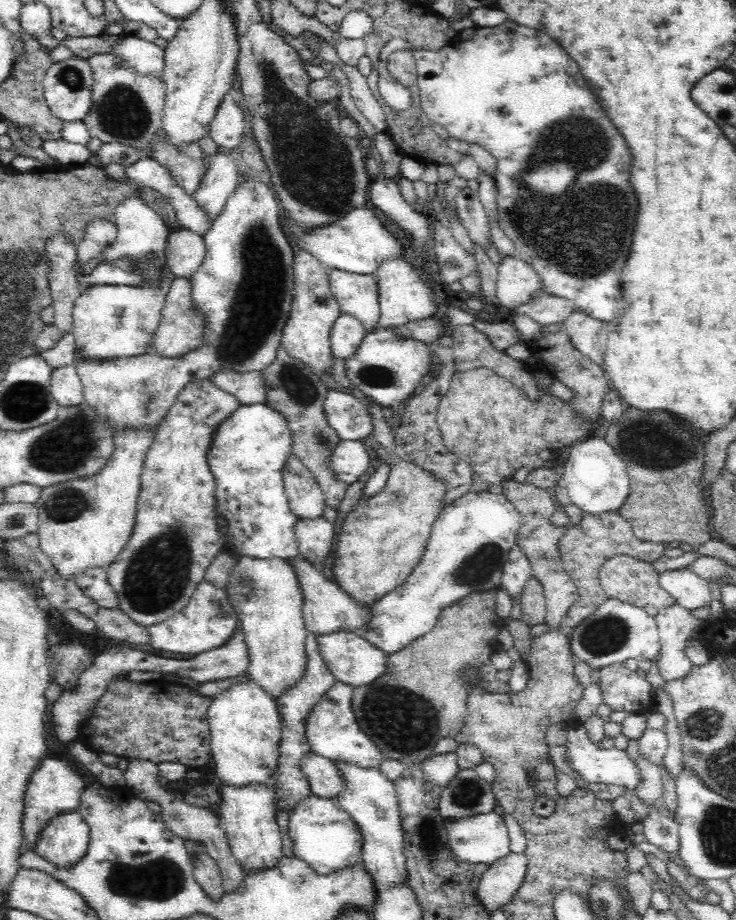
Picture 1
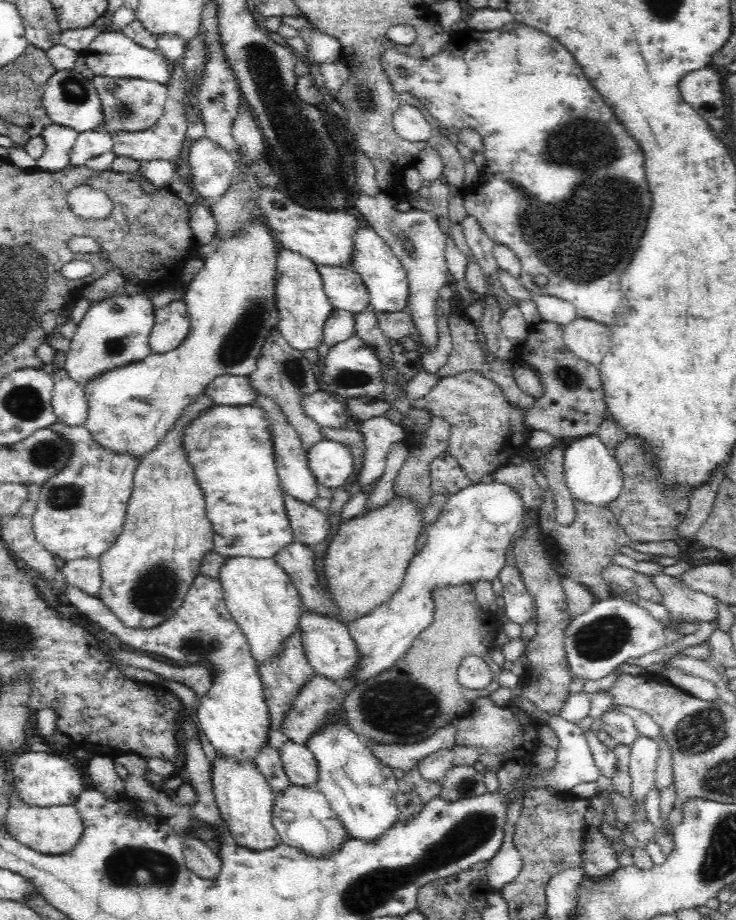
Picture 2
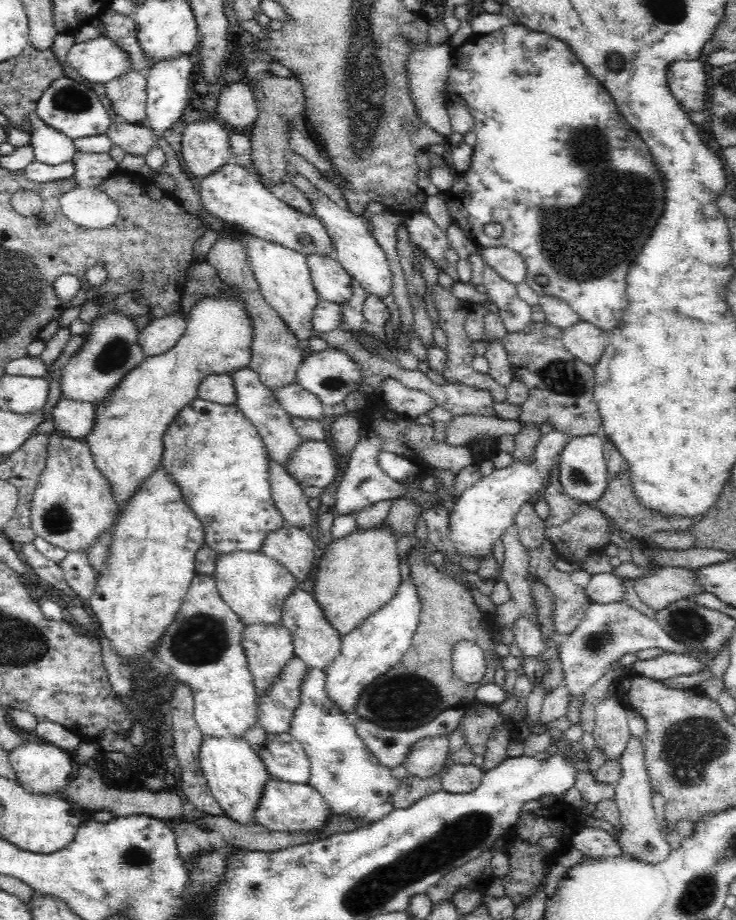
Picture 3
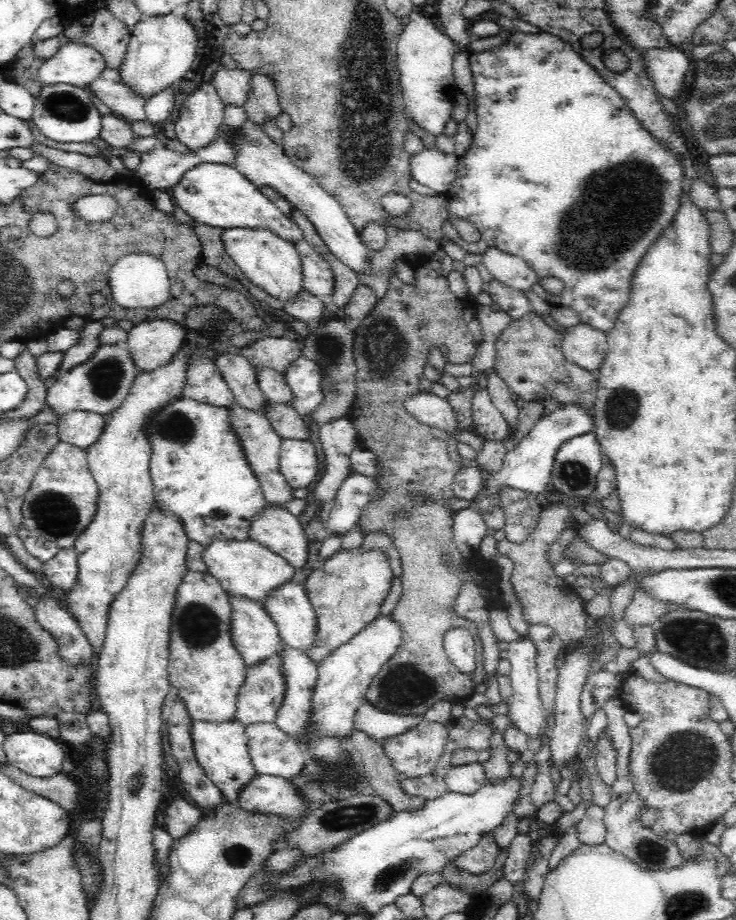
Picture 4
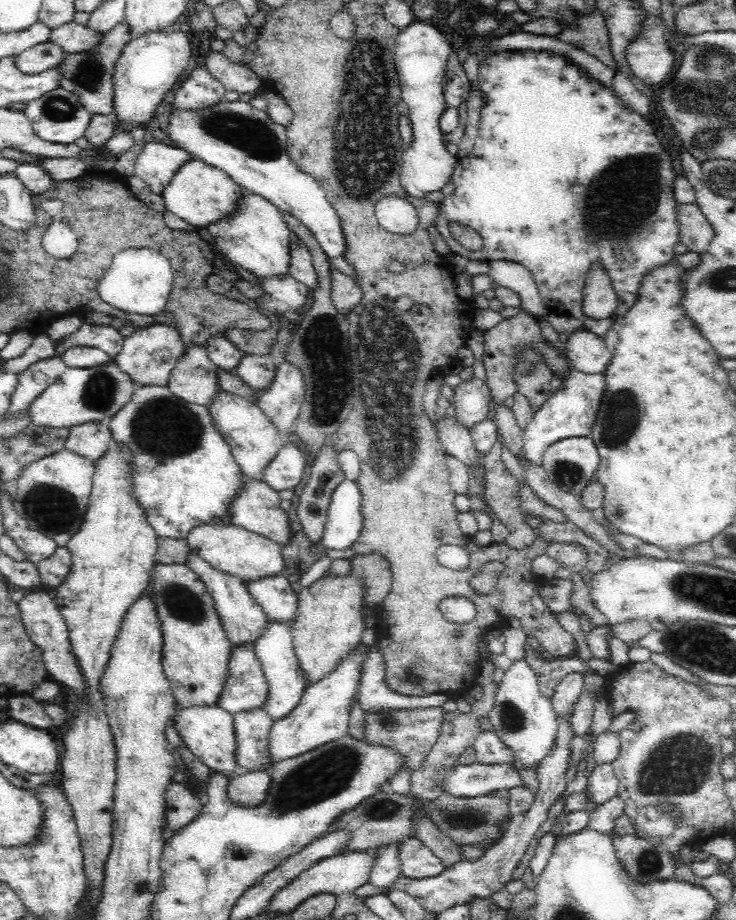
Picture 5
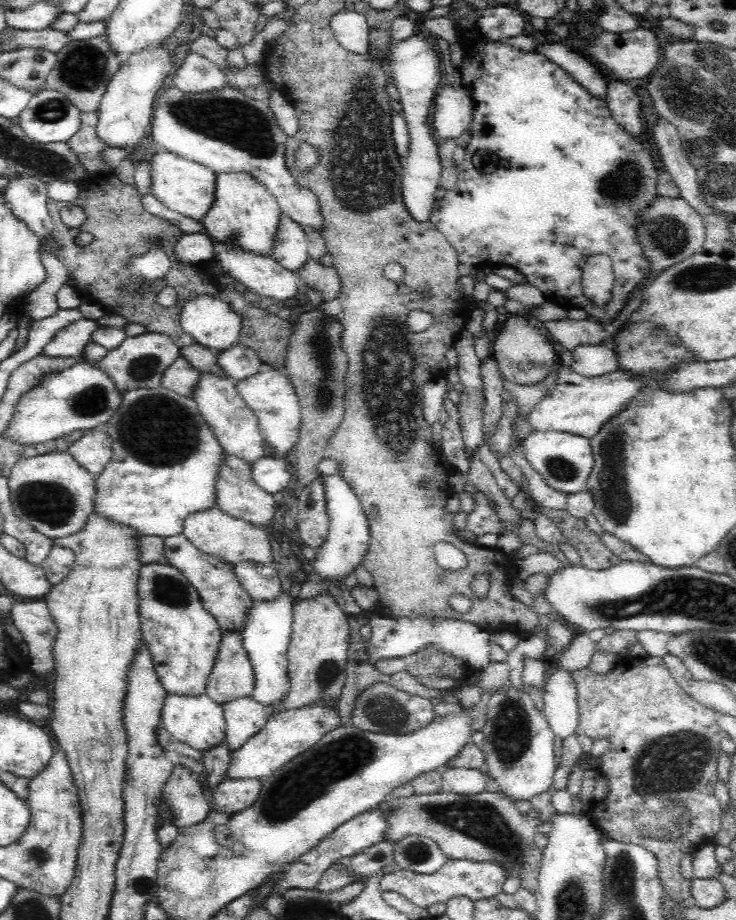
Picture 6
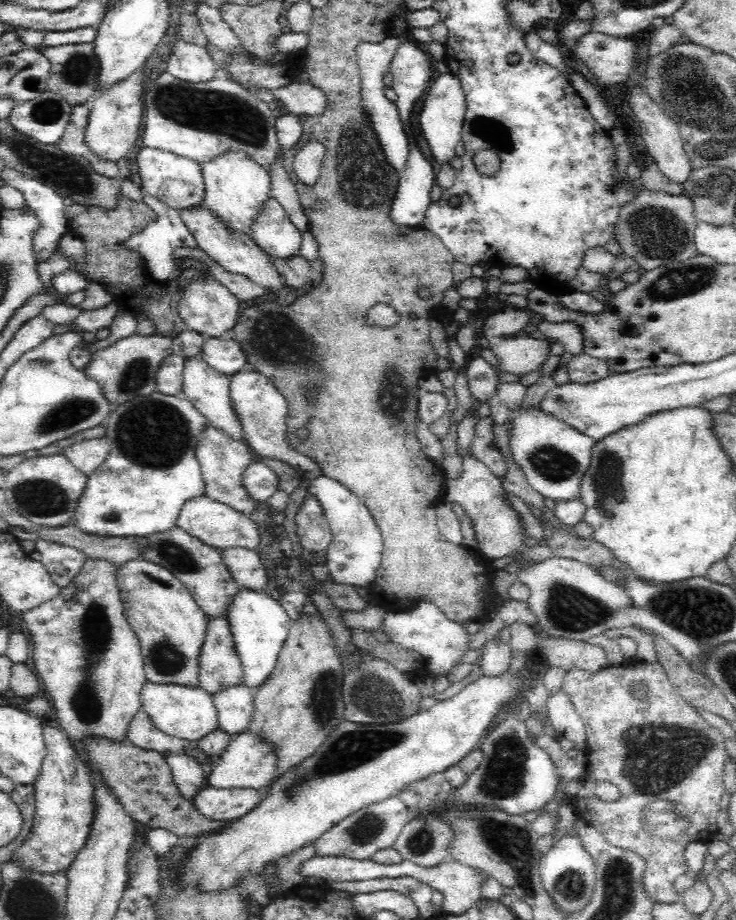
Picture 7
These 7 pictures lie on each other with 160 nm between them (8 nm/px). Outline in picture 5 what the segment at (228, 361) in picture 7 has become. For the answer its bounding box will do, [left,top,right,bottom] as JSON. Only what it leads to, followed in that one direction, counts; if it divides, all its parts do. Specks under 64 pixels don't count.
[235,354,276,390]

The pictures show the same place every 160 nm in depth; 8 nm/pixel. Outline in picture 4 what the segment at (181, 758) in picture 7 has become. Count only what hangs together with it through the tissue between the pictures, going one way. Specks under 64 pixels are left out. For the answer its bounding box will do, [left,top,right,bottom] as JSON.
[164,798,205,839]

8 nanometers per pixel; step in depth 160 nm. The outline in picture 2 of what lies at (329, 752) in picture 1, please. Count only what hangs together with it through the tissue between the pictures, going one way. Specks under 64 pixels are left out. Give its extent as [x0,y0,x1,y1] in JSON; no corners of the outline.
[280,673,347,745]

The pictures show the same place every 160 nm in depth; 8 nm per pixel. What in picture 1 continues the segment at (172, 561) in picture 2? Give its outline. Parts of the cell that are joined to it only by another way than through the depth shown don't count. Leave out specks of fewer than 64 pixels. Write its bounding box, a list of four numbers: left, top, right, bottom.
[106,380,241,626]

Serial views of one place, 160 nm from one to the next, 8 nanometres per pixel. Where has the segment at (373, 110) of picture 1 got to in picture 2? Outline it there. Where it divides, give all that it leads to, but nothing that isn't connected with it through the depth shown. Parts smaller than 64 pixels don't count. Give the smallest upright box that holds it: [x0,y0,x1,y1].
[298,26,340,63]

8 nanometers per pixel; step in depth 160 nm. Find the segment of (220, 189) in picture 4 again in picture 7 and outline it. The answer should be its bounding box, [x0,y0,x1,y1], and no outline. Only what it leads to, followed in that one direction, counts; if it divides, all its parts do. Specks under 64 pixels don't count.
[136,148,204,210]

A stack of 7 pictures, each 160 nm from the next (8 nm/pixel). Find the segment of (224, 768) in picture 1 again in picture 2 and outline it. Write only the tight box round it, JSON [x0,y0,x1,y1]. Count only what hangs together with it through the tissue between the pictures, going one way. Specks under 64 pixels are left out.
[61,574,271,760]

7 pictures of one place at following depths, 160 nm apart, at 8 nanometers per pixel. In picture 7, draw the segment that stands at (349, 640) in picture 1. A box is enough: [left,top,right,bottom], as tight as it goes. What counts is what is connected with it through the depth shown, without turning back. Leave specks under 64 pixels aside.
[220,546,268,592]

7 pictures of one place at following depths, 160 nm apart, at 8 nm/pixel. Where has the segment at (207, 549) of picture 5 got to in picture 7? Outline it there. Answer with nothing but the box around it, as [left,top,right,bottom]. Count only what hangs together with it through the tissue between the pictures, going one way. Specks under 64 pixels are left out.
[175,495,260,550]

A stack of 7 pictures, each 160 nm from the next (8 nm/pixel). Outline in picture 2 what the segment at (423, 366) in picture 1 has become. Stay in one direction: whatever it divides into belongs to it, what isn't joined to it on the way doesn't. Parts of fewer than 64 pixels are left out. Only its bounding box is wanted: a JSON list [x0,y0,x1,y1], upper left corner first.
[315,336,382,401]

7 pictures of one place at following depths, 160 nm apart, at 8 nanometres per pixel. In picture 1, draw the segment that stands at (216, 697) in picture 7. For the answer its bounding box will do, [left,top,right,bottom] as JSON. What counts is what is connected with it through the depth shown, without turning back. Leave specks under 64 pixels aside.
[300,751,344,798]

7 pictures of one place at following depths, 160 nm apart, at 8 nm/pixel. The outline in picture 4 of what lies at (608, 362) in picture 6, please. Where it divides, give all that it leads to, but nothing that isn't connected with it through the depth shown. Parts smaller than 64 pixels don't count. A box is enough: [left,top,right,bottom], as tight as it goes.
[561,324,608,374]

